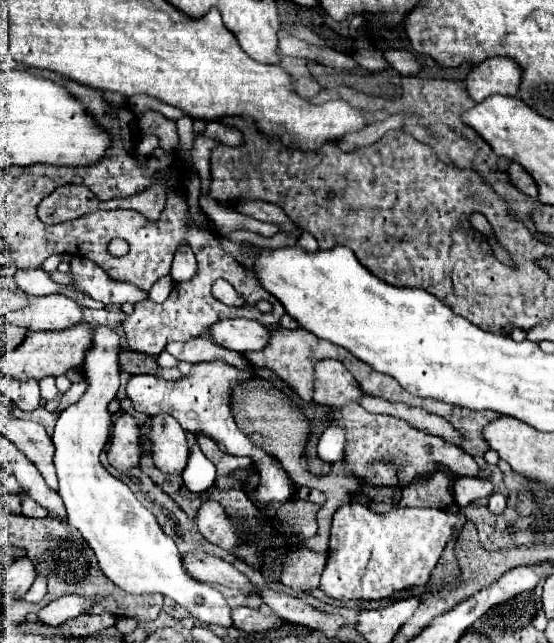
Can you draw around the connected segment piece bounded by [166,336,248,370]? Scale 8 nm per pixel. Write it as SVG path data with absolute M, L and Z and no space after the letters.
M198 336L198 340L186 340L186 342L170 342L166 344L166 350L176 356L180 362L204 362L204 360L216 360L222 358L228 364L236 366L236 368L248 368L248 362L242 358L242 354L226 350L218 344L214 344L210 338L206 336Z

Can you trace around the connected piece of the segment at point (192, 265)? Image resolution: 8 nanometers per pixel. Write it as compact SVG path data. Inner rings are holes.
M180 244L178 252L174 254L170 276L174 278L174 282L186 282L194 274L196 274L196 258L194 258L194 252L190 250L188 244Z

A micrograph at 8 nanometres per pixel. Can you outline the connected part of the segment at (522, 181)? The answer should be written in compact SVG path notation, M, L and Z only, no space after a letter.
M516 162L510 164L510 168L508 168L508 180L518 190L522 190L522 194L526 194L526 196L538 196L536 182L532 180L532 176L520 164L516 164Z

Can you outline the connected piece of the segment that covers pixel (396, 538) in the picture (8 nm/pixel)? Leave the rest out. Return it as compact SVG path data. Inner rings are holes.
M350 502L334 514L328 562L322 572L320 590L324 590L326 596L330 598L340 598L340 600L380 600L392 596L392 592L400 592L412 586L422 586L428 582L430 572L436 566L446 544L456 534L462 532L464 524L466 516L436 508L402 508L402 510L394 508L390 512L376 514L368 506Z

